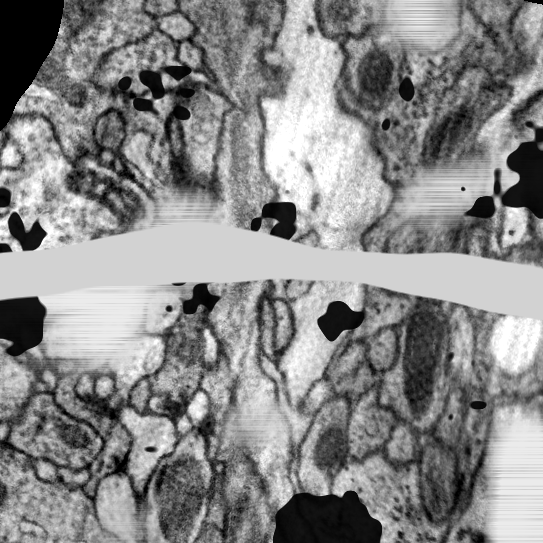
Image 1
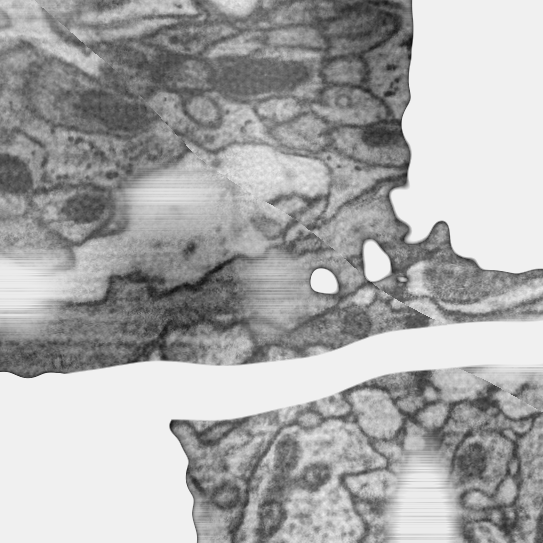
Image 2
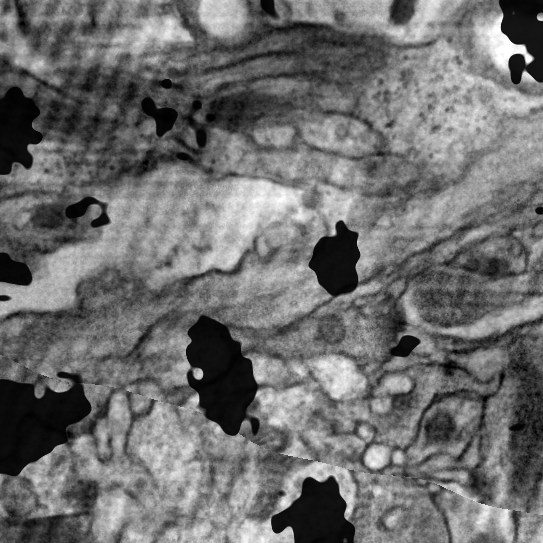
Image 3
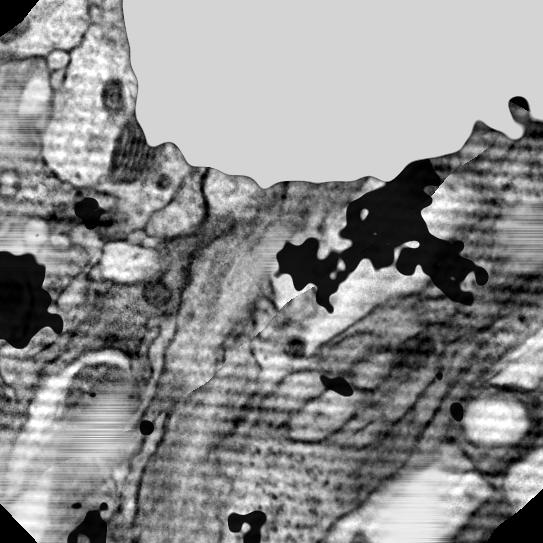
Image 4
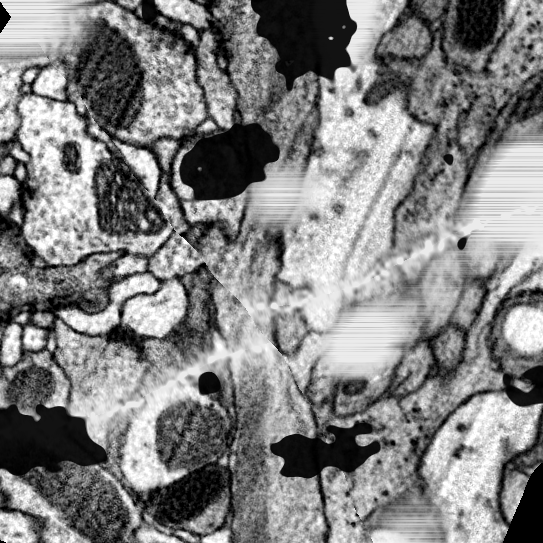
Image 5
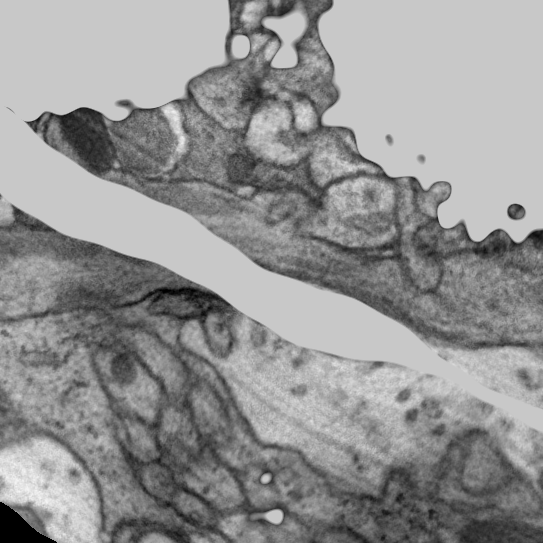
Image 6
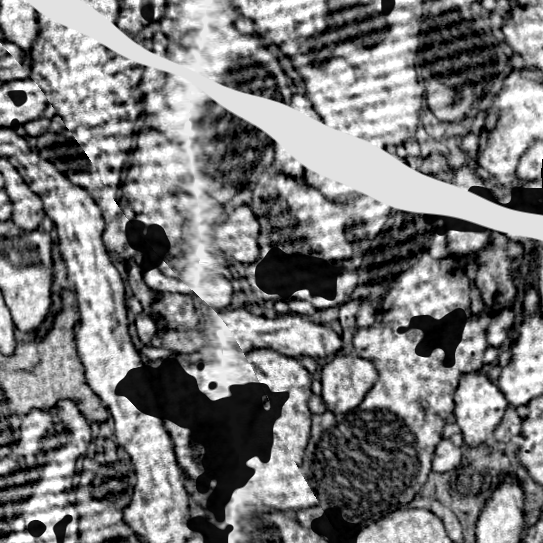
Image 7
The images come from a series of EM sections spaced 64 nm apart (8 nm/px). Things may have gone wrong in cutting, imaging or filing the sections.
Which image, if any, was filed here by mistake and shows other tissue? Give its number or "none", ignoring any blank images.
7

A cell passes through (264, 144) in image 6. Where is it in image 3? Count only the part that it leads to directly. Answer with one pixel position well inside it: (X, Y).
(341, 378)

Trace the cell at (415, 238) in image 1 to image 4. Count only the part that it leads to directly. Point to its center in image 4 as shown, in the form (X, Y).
(442, 310)

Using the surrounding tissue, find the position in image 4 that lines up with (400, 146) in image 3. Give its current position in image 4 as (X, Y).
(268, 448)

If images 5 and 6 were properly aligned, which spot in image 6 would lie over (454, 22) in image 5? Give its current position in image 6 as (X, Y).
(481, 514)

